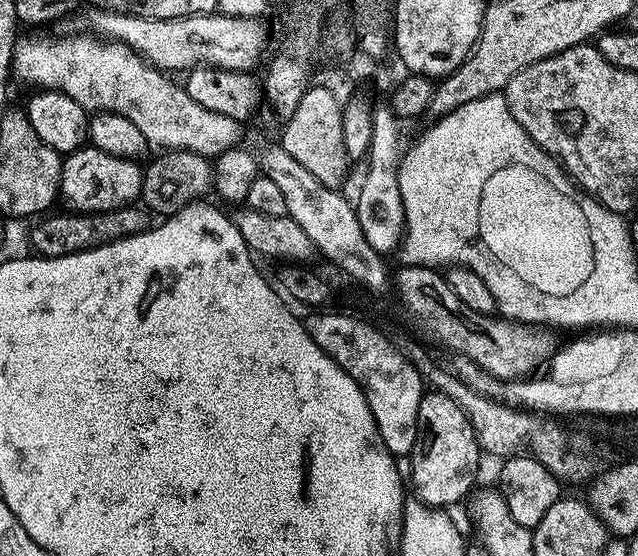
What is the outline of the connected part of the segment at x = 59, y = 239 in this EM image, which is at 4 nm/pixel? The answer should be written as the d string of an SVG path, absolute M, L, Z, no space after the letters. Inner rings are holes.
M140 204L119 206L116 210L107 210L97 214L67 213L53 213L51 216L48 216L53 216L53 218L45 217L43 219L45 222L33 232L32 242L40 249L37 251L41 255L57 258L63 254L77 254L83 250L93 250L102 244L110 244L114 240L138 236L142 232L152 229L154 225L152 211Z

